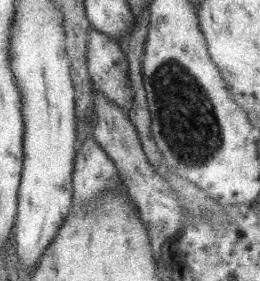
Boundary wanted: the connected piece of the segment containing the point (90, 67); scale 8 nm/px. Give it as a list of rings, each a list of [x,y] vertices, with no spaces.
[[[88,27],[86,69],[91,85],[127,114],[134,92],[128,79],[128,62],[118,41]]]

